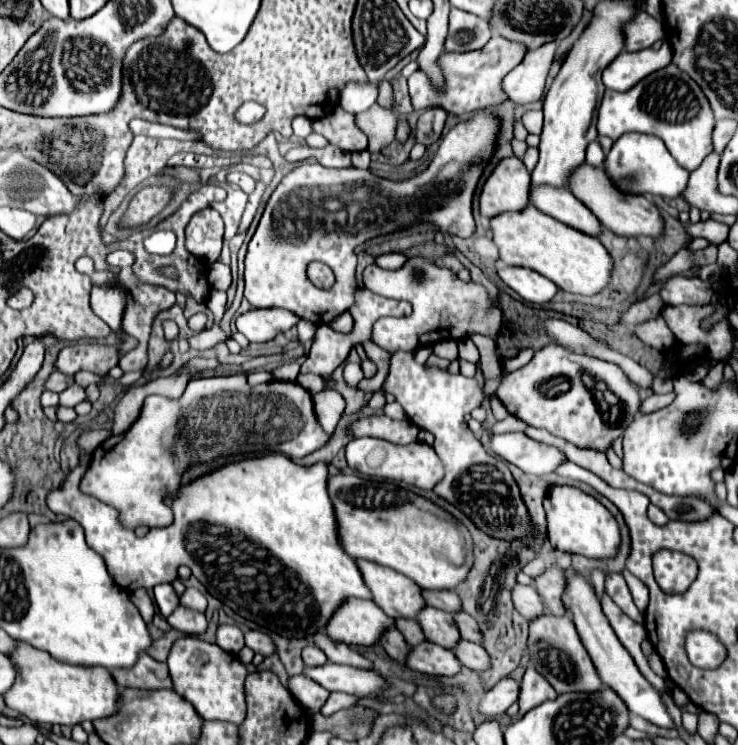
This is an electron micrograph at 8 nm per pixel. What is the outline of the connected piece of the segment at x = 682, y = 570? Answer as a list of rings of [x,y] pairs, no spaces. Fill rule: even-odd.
[[[661,550],[653,554],[655,580],[667,594],[679,594],[689,588],[697,576],[697,562],[675,550]]]

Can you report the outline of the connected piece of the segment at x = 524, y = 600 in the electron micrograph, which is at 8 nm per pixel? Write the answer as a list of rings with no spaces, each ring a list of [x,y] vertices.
[[[517,584],[511,592],[511,598],[513,598],[513,606],[517,608],[517,612],[525,616],[527,620],[533,620],[535,616],[541,616],[545,612],[543,602],[539,600],[539,594],[535,592],[533,586]]]

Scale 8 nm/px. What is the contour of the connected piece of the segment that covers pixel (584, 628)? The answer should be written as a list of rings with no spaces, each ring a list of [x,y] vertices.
[[[567,570],[567,584],[565,584],[565,592],[563,592],[563,604],[565,604],[565,610],[573,618],[577,634],[579,634],[585,650],[589,652],[589,656],[591,656],[603,684],[613,688],[623,698],[623,702],[627,704],[627,708],[633,714],[643,716],[645,720],[649,720],[649,722],[653,722],[653,724],[657,724],[661,728],[673,728],[673,720],[667,714],[667,708],[661,702],[659,692],[643,678],[643,674],[635,666],[631,654],[625,650],[625,646],[615,636],[609,620],[601,612],[599,598],[597,598],[593,586],[589,584],[589,580],[585,576],[581,576],[579,572],[575,572],[575,570]]]

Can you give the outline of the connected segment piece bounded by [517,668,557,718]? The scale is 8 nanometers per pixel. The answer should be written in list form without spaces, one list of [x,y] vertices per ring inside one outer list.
[[[527,668],[523,682],[521,682],[521,694],[519,694],[519,714],[517,718],[525,716],[531,708],[539,706],[545,700],[553,700],[557,696],[557,692],[551,688],[551,684],[547,684],[547,680],[543,680],[543,676],[539,676],[539,672],[535,672],[535,668]]]

